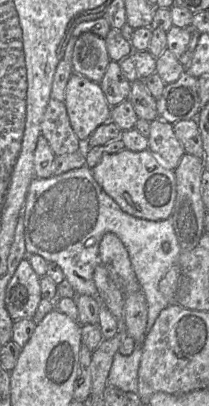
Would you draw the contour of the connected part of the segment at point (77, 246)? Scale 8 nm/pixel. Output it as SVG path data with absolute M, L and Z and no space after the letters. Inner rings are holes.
M83 166L49 178L35 177L30 183L24 205L24 233L28 255L38 254L47 262L56 263L63 271L65 278L75 290L76 295L88 295L98 298L98 290L93 274L101 263L99 246L102 237L108 233L116 234L125 245L134 273L145 295L148 317L146 333L152 328L160 312L169 306L169 302L159 290L159 282L174 266L178 266L181 251L176 233L170 218L160 221L134 217L124 212L120 206L101 188L95 180L91 168Z

